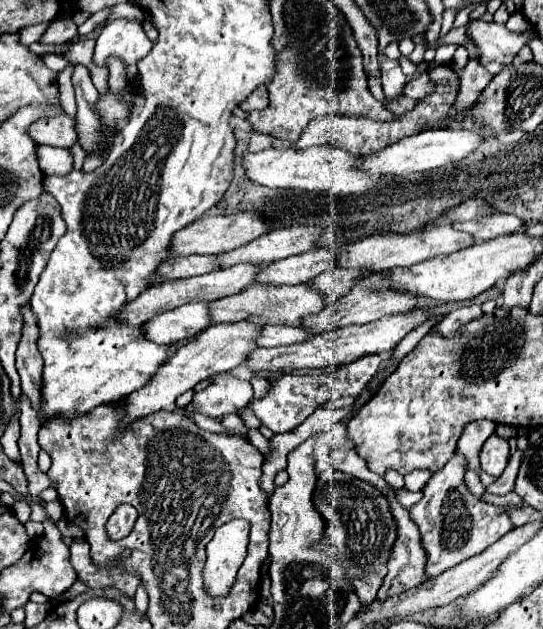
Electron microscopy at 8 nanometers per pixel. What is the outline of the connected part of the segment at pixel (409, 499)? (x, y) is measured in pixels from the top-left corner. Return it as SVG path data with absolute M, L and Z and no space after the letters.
M402 489L402 491L396 491L398 493L398 501L404 505L404 507L414 507L420 499L422 499L422 493L412 493L408 489Z

